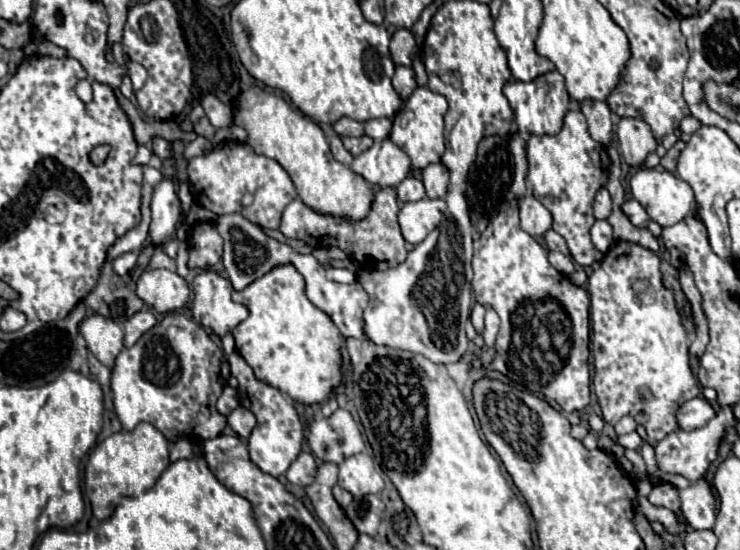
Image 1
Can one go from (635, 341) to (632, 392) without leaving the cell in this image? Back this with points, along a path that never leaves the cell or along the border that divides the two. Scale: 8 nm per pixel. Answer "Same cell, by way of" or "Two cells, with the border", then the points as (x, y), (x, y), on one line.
Same cell, by way of (643, 357), (644, 367)

